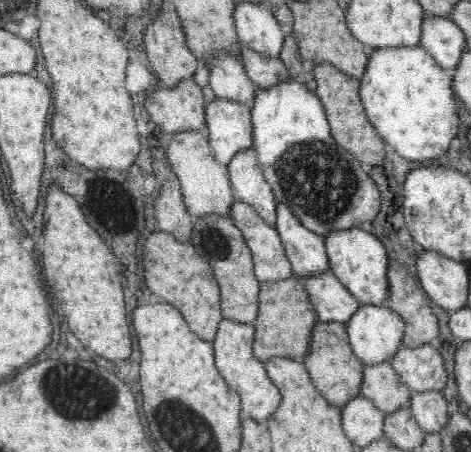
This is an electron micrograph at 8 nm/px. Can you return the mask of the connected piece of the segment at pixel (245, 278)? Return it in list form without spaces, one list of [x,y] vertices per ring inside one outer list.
[[[215,213],[194,218],[190,244],[207,259],[219,285],[220,309],[222,316],[239,323],[253,324],[259,310],[259,286],[253,268],[251,251],[247,248],[243,233],[231,218]]]

